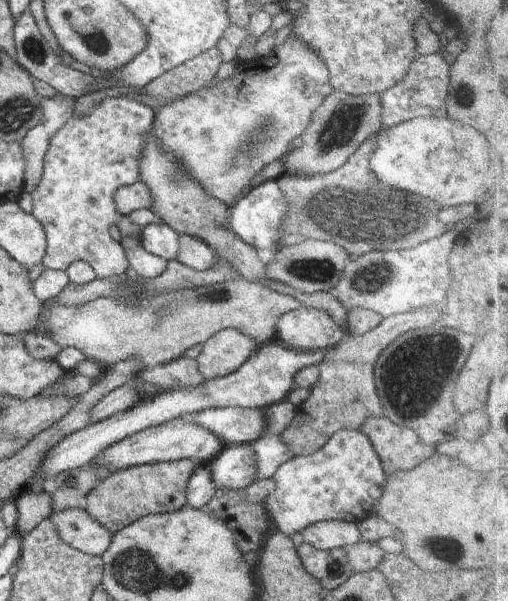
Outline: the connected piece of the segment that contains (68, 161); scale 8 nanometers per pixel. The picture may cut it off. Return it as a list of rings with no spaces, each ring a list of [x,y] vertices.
[[[122,96],[116,97],[107,97],[103,101],[98,101],[98,105],[92,112],[87,112],[86,115],[76,115],[74,114],[70,120],[53,136],[53,139],[50,141],[50,146],[46,151],[46,154],[43,158],[43,173],[38,183],[38,186],[30,193],[32,195],[33,200],[33,211],[31,212],[39,221],[40,224],[44,227],[44,230],[47,234],[47,251],[42,258],[42,264],[46,269],[52,269],[55,271],[65,270],[72,264],[74,261],[86,261],[92,268],[94,268],[95,273],[100,278],[108,278],[114,275],[121,275],[122,273],[126,273],[131,270],[130,263],[125,255],[125,250],[120,242],[117,242],[108,231],[108,228],[113,224],[117,224],[117,220],[122,216],[115,207],[114,202],[114,191],[120,186],[131,185],[139,180],[139,164],[140,157],[142,154],[143,144],[145,143],[145,136],[152,132],[153,122],[156,111],[153,110],[152,107],[148,106],[148,104],[144,104],[144,102],[140,102],[138,98],[132,98],[132,100],[128,100],[128,98],[123,98]]]

